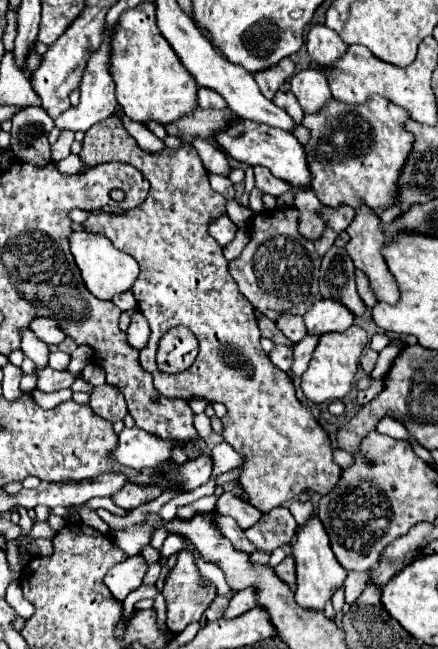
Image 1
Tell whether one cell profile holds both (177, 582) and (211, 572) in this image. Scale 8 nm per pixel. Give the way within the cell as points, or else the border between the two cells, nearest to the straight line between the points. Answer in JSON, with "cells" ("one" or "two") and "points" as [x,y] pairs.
{"cells":"two","points":[[184,549],[187,549],[188,551],[190,551],[190,553],[194,555],[196,566],[200,571],[201,577]]}

